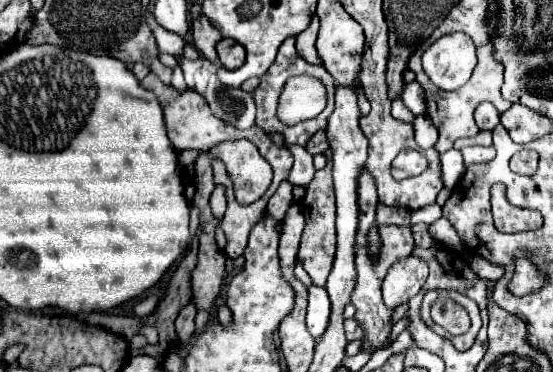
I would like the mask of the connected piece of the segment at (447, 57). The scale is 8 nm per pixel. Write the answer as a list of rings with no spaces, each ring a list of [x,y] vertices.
[[[459,32],[435,40],[423,52],[423,60],[431,60],[431,67],[422,67],[431,82],[441,90],[457,90],[463,86],[477,64],[471,38]]]

